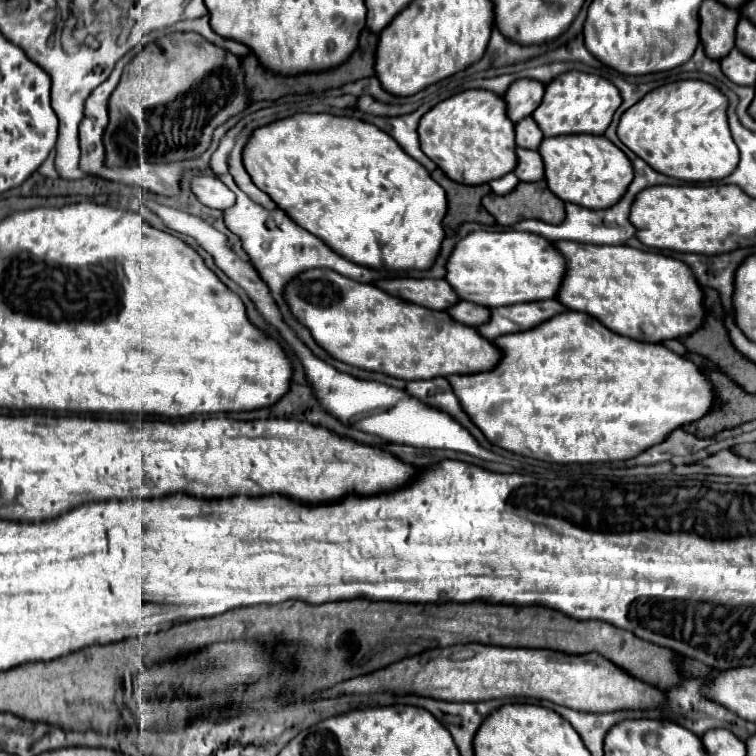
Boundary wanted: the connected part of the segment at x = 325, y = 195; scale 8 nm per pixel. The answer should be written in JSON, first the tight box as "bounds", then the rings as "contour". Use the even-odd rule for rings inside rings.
{"bounds":[243,113,447,269],"contour":[[[295,113],[291,117],[273,121],[269,125],[263,125],[259,129],[255,129],[243,149],[243,165],[247,169],[247,173],[251,175],[253,183],[265,191],[275,203],[277,207],[281,207],[293,221],[297,221],[303,229],[311,231],[313,235],[317,235],[319,239],[323,239],[333,251],[337,251],[341,257],[365,265],[365,267],[373,267],[373,269],[429,269],[433,265],[435,255],[439,253],[441,241],[445,237],[445,231],[441,227],[441,221],[445,217],[447,211],[447,199],[445,199],[445,191],[439,187],[439,183],[435,183],[431,179],[431,175],[425,171],[425,167],[421,167],[415,159],[409,159],[409,155],[405,155],[405,151],[401,151],[401,147],[397,147],[397,143],[393,143],[393,139],[389,139],[389,135],[385,131],[381,131],[379,127],[365,123],[361,119],[355,117],[337,117],[331,113]]]}

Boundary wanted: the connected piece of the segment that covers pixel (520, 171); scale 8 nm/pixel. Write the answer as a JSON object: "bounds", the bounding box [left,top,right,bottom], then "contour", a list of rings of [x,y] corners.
{"bounds":[513,147,543,181],"contour":[[[517,147],[517,167],[513,169],[519,181],[539,181],[543,179],[543,159],[537,151]]]}

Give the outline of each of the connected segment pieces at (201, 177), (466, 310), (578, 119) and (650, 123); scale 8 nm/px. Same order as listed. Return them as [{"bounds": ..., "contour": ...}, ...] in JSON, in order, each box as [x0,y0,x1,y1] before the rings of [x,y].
[{"bounds":[191,173,235,211],"contour":[[[205,173],[195,175],[191,179],[191,191],[203,205],[211,209],[223,211],[235,203],[235,193],[225,183],[221,183],[217,175],[205,175]]]},{"bounds":[447,301,489,327],"contour":[[[457,301],[457,303],[453,303],[453,305],[447,309],[447,313],[449,313],[455,321],[459,321],[459,323],[463,323],[463,325],[473,325],[473,327],[481,325],[481,323],[489,317],[489,309],[487,309],[487,307],[479,307],[479,305],[467,303],[467,301]]]},{"bounds":[533,69,621,137],"contour":[[[573,69],[557,75],[551,83],[545,85],[543,101],[533,111],[533,119],[537,121],[545,137],[557,137],[557,135],[569,135],[569,133],[603,135],[619,105],[621,105],[621,95],[611,81],[603,79],[601,75]]]},{"bounds":[617,79,739,183],"contour":[[[697,79],[673,81],[649,91],[637,101],[617,127],[617,135],[637,157],[655,171],[679,181],[703,183],[727,177],[739,163],[739,149],[727,125],[727,97],[713,85]]]}]

